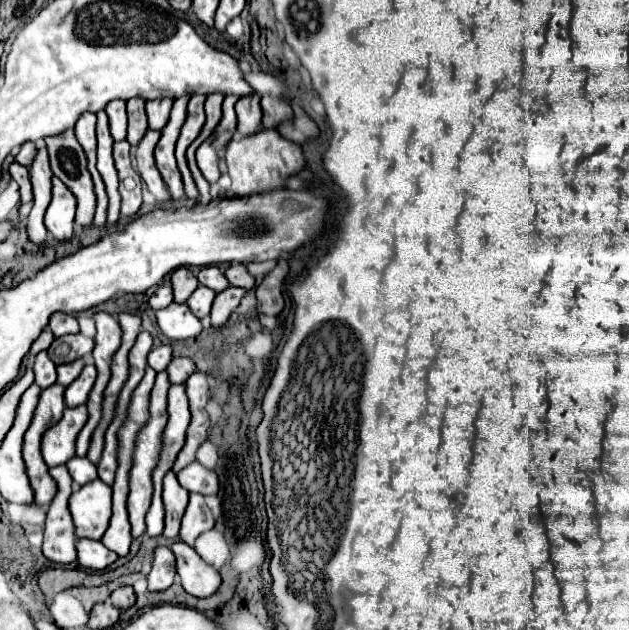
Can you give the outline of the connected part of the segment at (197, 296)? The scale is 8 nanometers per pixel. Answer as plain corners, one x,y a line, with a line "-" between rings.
199,286
191,298
187,300
187,306
191,308
191,312
197,316
197,318
205,318
211,310
211,304
213,304
213,298
215,298
215,292
211,288
205,288
205,286

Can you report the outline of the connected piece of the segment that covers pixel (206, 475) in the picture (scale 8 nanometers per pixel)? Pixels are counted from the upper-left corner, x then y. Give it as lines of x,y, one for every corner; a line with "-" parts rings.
191,462
189,466
185,466
183,472
177,474
177,480
185,490
199,492
203,496
217,494
217,490
219,490
217,474
205,466
201,466
199,462

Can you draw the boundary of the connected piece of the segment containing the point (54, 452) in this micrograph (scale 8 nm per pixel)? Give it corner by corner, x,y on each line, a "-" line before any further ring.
65,408
63,418
51,426
41,438
41,454
47,466
65,464
75,456
75,440
83,424
87,422
87,408

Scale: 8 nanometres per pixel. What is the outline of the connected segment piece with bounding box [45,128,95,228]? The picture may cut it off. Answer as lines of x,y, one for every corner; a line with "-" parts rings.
65,130
55,136
45,138
49,150
49,162
53,174
73,192
77,198
77,226
91,226
95,212
95,192
93,180
87,170
87,158
83,148
77,144
73,130

